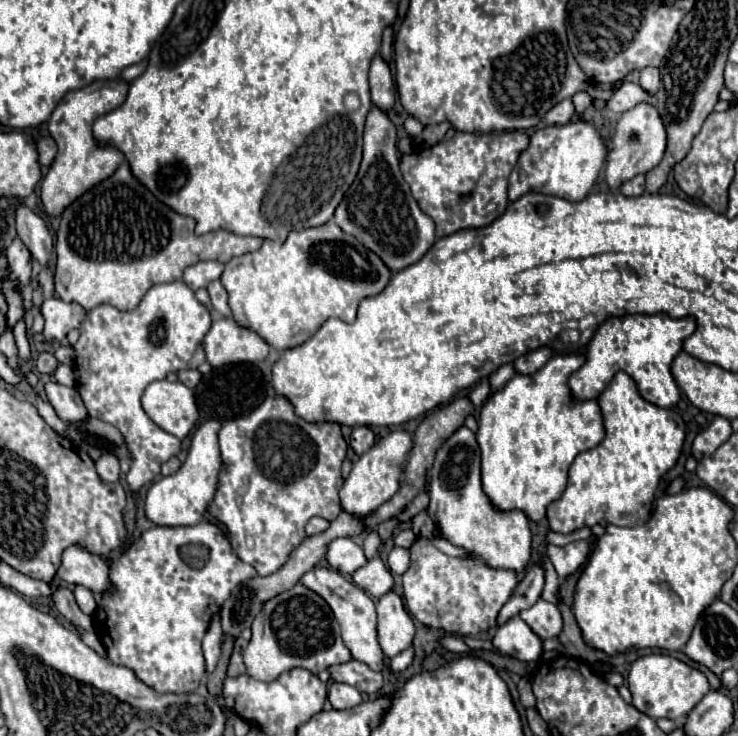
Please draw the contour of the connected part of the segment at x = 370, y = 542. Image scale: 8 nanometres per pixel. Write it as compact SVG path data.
M373 529L372 532L366 536L363 542L363 550L368 560L377 555L380 545L381 540L378 533L376 532L376 529Z

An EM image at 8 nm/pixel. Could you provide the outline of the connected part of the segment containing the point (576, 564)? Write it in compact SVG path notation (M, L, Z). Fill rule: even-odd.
M576 540L566 546L548 546L548 558L552 560L560 580L574 574L590 554L590 544L586 540Z

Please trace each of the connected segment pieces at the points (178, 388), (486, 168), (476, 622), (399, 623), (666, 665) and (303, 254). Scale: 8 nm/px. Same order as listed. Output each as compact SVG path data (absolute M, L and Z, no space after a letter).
M156 380L142 396L144 412L166 432L176 438L186 438L198 420L194 392L182 382Z
M456 132L450 140L436 144L428 150L418 148L412 154L406 154L402 158L402 174L406 182L410 184L410 190L422 208L424 214L428 214L436 222L436 236L444 238L464 228L482 228L488 226L494 218L502 216L508 206L508 176L514 168L518 156L528 148L528 134L524 132L496 132L496 134L466 134Z
M418 538L410 548L410 568L402 574L402 580L406 606L420 624L446 634L468 636L494 628L498 610L518 584L518 574L488 568L480 560L446 556L436 550L428 538Z
M390 590L378 602L378 640L382 652L392 658L398 652L406 650L414 638L414 622L404 608L402 598Z
M648 654L632 664L628 674L628 688L634 700L632 704L644 714L650 714L650 718L682 720L706 696L710 684L704 672L688 666L678 658L672 658L668 654Z
M332 220L326 226L290 234L280 248L276 248L274 242L264 240L256 252L232 258L220 276L220 282L228 292L228 304L236 324L254 330L274 350L288 350L300 346L302 342L312 338L318 326L322 326L322 322L326 322L328 318L338 318L348 324L354 322L358 304L364 298L378 296L390 284L390 280L392 270L382 262L382 258L372 250L364 248L358 238L346 234Z

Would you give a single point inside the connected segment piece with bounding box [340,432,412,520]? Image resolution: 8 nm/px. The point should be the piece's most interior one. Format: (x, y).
(375, 478)

